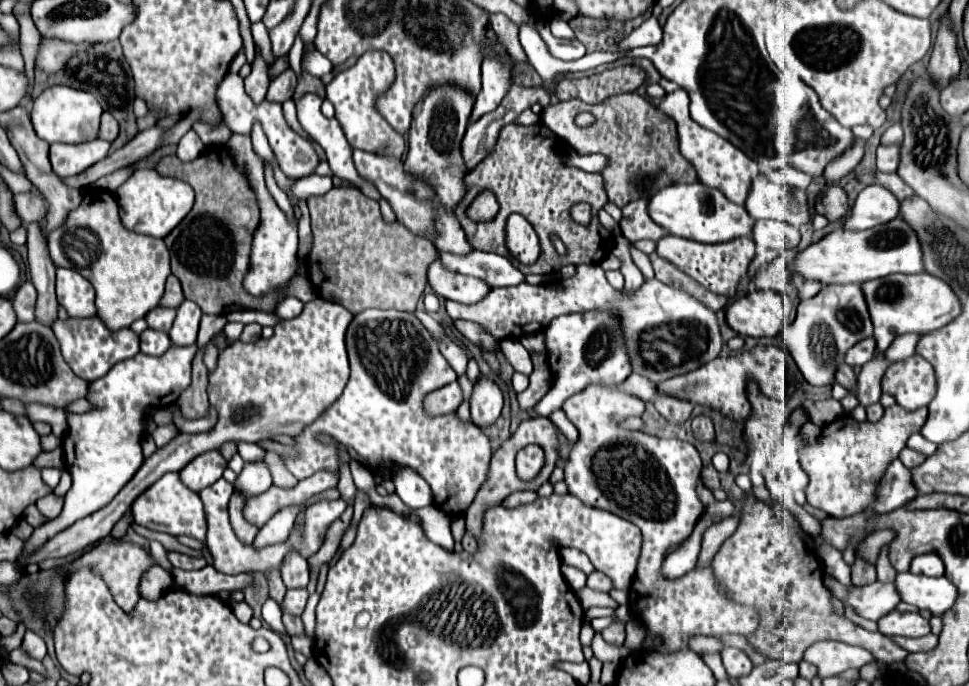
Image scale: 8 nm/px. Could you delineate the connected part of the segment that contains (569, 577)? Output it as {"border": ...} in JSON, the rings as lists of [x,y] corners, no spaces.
{"border":[[[561,565],[561,575],[563,575],[563,579],[571,585],[573,591],[581,591],[581,589],[585,587],[587,575],[585,575],[583,571],[579,571],[579,569],[575,569],[575,567],[569,567],[569,565]]]}

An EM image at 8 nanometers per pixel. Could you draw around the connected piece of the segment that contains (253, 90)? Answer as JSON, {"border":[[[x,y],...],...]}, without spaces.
{"border":[[[259,59],[259,61],[253,65],[251,75],[245,79],[247,95],[249,95],[255,103],[261,103],[261,101],[265,99],[265,93],[267,93],[267,87],[269,87],[267,71],[269,71],[269,67]]]}

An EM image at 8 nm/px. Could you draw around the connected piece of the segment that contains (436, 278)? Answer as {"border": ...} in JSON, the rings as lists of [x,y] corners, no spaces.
{"border":[[[439,259],[429,267],[429,283],[443,297],[465,305],[479,303],[491,291],[491,287],[481,279],[443,271],[443,265],[439,263]]]}

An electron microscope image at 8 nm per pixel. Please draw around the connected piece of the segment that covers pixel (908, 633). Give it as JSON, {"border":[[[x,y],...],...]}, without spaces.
{"border":[[[891,611],[885,617],[881,617],[879,621],[879,631],[887,637],[893,635],[901,635],[901,637],[923,637],[927,635],[929,629],[929,621],[923,619],[919,613],[897,613]]]}

